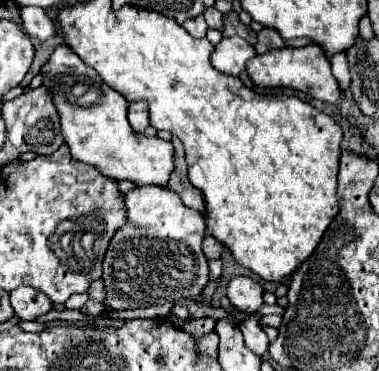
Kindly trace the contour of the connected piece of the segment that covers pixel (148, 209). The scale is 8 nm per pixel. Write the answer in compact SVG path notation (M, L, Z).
M141 186L125 194L127 222L113 234L109 250L103 260L103 284L105 284L105 308L109 310L129 310L129 308L149 308L155 304L175 302L179 298L193 298L203 292L209 282L207 258L203 256L201 242L205 238L205 218L179 200L175 192L159 186Z

